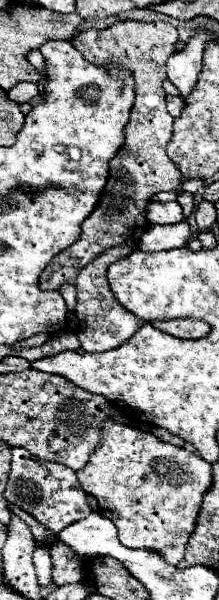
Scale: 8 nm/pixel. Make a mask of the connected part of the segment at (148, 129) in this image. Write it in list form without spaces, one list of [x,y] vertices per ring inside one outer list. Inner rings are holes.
[[[118,21],[102,31],[88,29],[72,39],[74,47],[92,63],[122,63],[134,73],[136,79],[136,101],[130,113],[130,121],[124,129],[126,141],[116,157],[110,161],[110,177],[100,197],[96,211],[82,223],[80,239],[66,251],[60,251],[52,263],[40,273],[40,287],[60,289],[62,283],[76,281],[78,271],[102,251],[126,243],[136,247],[144,231],[148,229],[146,205],[160,191],[178,191],[182,175],[166,155],[166,145],[172,139],[174,117],[166,111],[166,93],[162,83],[166,79],[166,61],[176,53],[178,31],[166,21]]]

